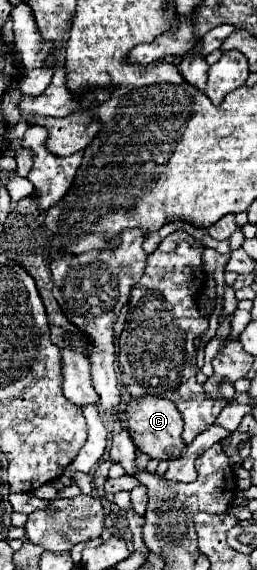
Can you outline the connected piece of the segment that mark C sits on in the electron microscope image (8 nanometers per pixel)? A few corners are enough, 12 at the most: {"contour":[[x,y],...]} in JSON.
{"contour":[[131,399],[121,419],[137,449],[179,459],[183,417],[173,401]]}

